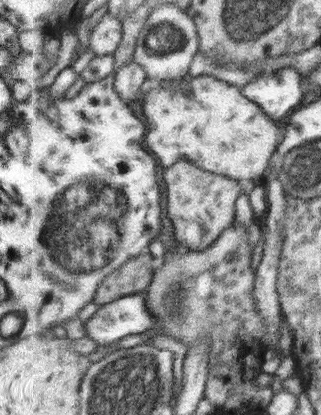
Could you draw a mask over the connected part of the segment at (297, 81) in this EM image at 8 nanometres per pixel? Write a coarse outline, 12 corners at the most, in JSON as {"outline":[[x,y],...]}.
{"outline":[[298,70],[261,74],[241,88],[272,116],[292,114],[304,100]]}

